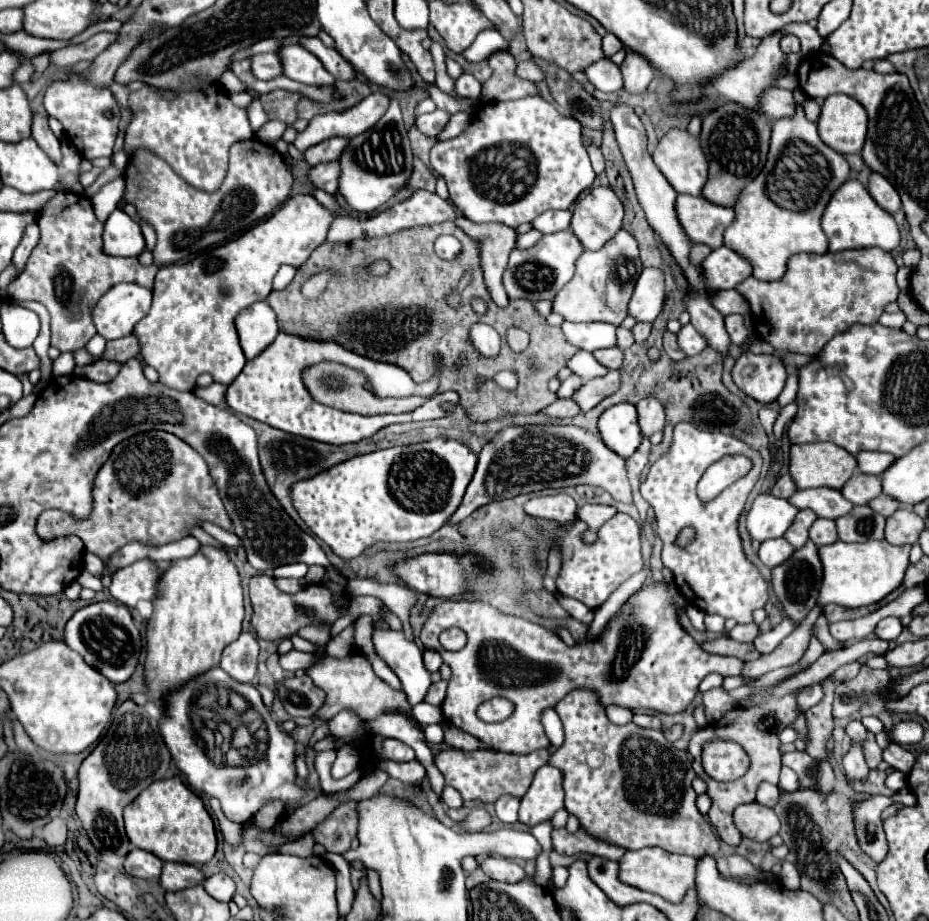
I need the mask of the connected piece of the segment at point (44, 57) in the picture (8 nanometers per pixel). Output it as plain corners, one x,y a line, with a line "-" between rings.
41,52
41,54
37,54
37,56
31,58
31,62
33,62
33,66
35,66
35,76
33,76
33,80
39,78
39,76
45,72
45,68
49,66
49,56
51,56
51,52

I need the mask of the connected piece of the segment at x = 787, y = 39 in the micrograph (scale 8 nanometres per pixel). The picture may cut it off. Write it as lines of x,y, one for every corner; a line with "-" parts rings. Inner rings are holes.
785,34
785,36
781,38
781,50
783,50
785,54
789,54
789,52
799,52
799,38
793,36
793,34

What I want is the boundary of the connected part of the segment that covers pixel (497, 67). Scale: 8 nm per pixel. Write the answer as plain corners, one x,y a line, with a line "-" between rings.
497,50
487,58
493,76
483,84
483,100
515,100
529,94
539,94
535,84
515,76
515,60
509,50

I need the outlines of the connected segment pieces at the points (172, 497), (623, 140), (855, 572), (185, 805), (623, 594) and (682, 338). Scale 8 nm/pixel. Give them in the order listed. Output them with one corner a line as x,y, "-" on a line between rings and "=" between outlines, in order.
151,430
151,432
145,432
143,436
123,440
121,444
113,448
109,460
101,466
95,478
93,500
95,500
95,510
87,520
73,520
73,516
63,514
61,510
41,512
35,526
37,536
45,542
51,542
55,538
75,534
83,540
87,552
93,552
103,562
107,562
111,554
115,554
129,542
143,542
147,546
163,546
163,544
189,536
191,530
199,526
201,522
213,522
221,526
223,530
231,530
233,526
227,510
223,508
217,486
209,474
207,462
181,438
161,430
=
613,106
609,118
611,118
613,130
615,130
615,136
617,136
619,150
623,154
623,160
625,160
627,170
631,174
631,180
633,180
639,204
645,210
647,222
651,224
653,230
657,230
657,236
661,238
661,242
665,242
665,246
669,246
669,250
673,250
673,258
677,258
677,264
681,268
685,268
685,274
689,274
693,286
697,286
703,294
707,294
709,290
705,290
705,286
701,286
701,268
699,266
691,266
689,260
687,260
689,250
691,250
691,242
685,238
685,232
681,230
681,226
677,222
677,214
673,210
677,192
669,186
669,182
665,180
665,176
653,164
653,160
651,160
651,156
647,152
647,134
645,134
645,128
643,128
639,116
629,106
=
873,540
865,544
835,542
819,548
819,558
823,564
823,582
817,598
817,606
823,609
827,604
839,604
845,608
859,608
875,604
893,592
905,576
909,566
911,546
893,546
885,540
=
179,776
157,780
147,786
127,808
125,808
125,830
135,848
143,848
163,862
183,862
201,866
209,862
217,848
215,826
205,810
201,798
191,792
=
644,567
641,572
624,582
597,610
595,610
593,622
590,624
587,632
588,639
595,639
595,637
600,636
603,628
616,614
617,610
619,610
635,592
638,592
643,587
648,573
649,567
=
691,324
683,326
683,328
677,332
677,342
679,342
679,348
681,348
687,356
695,356
695,354
699,354
699,352
705,348
705,340
699,338
697,330
695,330

